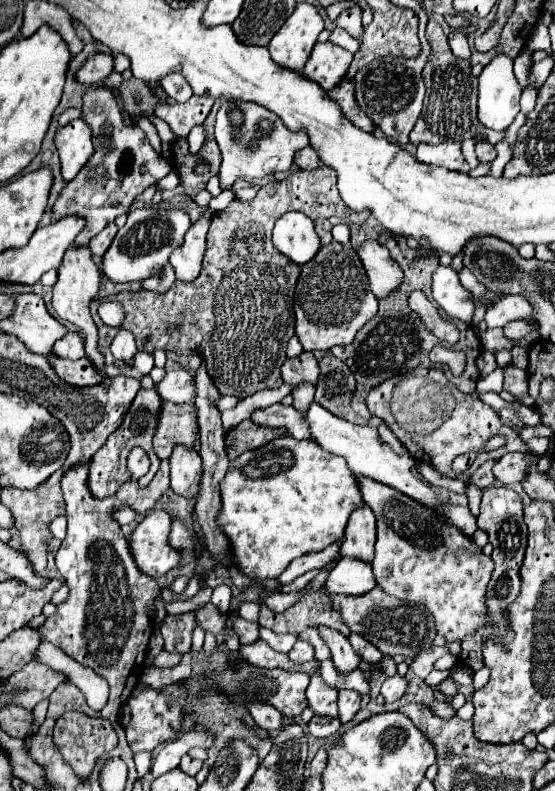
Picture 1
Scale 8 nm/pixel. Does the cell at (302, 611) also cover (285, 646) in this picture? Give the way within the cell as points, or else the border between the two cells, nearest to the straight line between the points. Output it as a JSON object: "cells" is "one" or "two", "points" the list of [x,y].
{"cells":"two","points":[[259,626],[267,627],[268,629],[271,629],[274,633],[277,634],[291,633],[296,634],[297,636]]}

